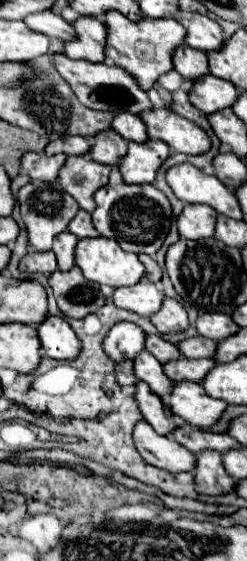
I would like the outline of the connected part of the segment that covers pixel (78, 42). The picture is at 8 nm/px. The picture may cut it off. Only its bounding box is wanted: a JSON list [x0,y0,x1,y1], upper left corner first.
[66,17,104,63]

